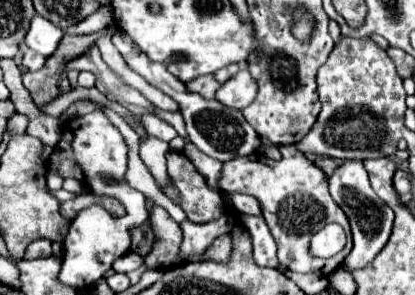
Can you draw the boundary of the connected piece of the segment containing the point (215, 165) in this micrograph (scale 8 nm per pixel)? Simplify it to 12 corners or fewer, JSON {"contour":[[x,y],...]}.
{"contour":[[192,141],[182,153],[194,163],[210,189],[220,187],[222,161],[202,153]]}

